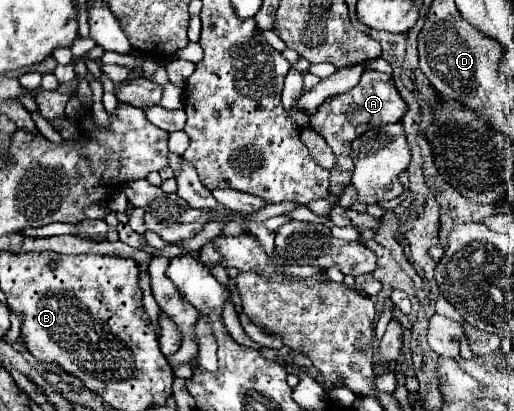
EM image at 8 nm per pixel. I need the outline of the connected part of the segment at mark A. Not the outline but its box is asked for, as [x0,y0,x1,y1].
[309,69,406,197]

